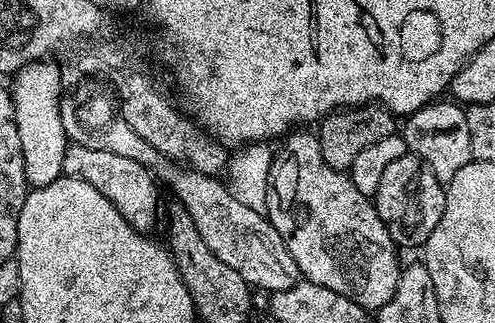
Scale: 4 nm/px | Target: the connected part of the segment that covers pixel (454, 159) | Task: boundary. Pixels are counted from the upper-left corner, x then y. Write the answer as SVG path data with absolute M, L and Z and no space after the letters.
M434 100L429 105L419 108L408 115L403 122L403 137L410 154L417 154L427 164L431 164L431 172L443 184L449 183L459 172L459 168L468 166L471 152L471 132L467 132L467 116L456 101Z

